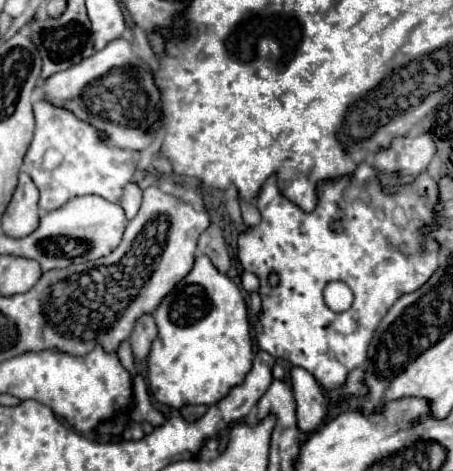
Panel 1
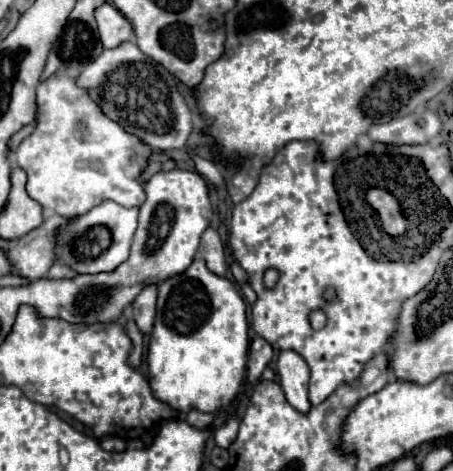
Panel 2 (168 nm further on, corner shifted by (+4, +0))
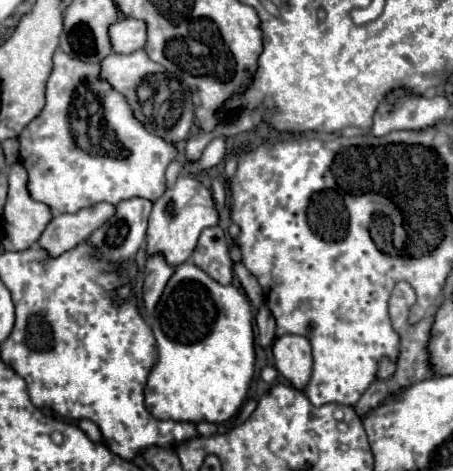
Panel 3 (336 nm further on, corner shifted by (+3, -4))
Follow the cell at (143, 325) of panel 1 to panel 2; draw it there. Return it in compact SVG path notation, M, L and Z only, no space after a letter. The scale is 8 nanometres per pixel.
M145 286L141 294L133 302L133 318L143 334L151 332L155 320L155 302L157 302L157 286Z

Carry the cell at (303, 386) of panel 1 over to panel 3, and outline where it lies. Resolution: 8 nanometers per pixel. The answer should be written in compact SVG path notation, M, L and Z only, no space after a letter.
M294 334L276 338L272 352L276 360L276 370L282 374L282 378L292 388L302 392L312 376L312 352L308 338Z

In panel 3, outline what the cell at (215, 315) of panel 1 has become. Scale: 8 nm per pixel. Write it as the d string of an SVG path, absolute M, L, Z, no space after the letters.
M184 262L180 264L172 278L168 280L162 296L160 296L160 302L156 306L156 312L152 316L152 332L154 332L154 338L156 338L156 350L158 350L158 362L154 364L150 376L148 376L148 384L146 384L146 408L150 410L150 414L158 420L164 420L164 418L170 418L170 420L186 420L186 422L214 422L214 424L220 424L220 422L228 422L232 420L244 398L246 398L246 392L248 392L248 386L250 386L250 380L252 380L252 374L254 374L255 368L255 340L252 327L253 314L251 305L246 295L238 288L234 288L232 284L228 286L222 286L218 284L216 280L212 280L202 268L198 268L196 264L192 262Z

